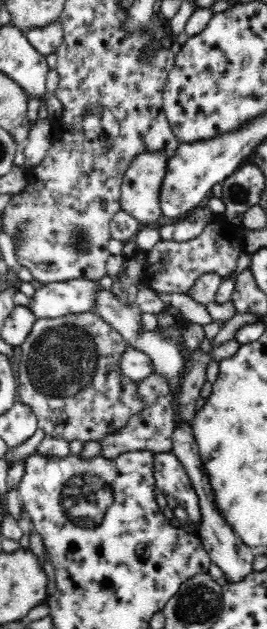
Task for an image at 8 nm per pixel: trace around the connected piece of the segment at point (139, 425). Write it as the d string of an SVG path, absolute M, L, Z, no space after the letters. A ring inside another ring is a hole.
M154 369L146 378L135 381L135 384L137 384L139 400L142 402L142 410L132 414L130 420L126 422L126 426L110 429L109 433L106 433L98 441L98 444L100 444L98 455L102 458L114 460L115 457L120 456L122 453L144 449L156 453L172 451L176 408L172 383Z

